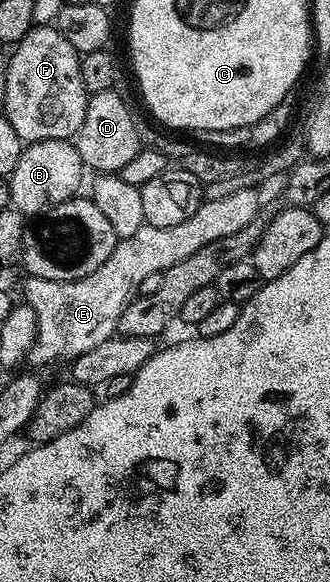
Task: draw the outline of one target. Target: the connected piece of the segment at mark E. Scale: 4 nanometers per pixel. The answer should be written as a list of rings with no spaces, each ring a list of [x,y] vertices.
[[[251,188],[232,192],[232,196],[224,196],[224,200],[205,200],[200,208],[196,208],[196,212],[192,212],[192,216],[188,216],[188,220],[180,224],[172,224],[172,228],[142,226],[140,232],[119,240],[112,256],[108,256],[108,260],[104,260],[104,264],[100,264],[96,272],[88,272],[88,276],[80,280],[61,282],[60,280],[40,280],[27,277],[26,283],[22,286],[22,294],[26,297],[23,299],[25,305],[34,309],[34,315],[38,321],[38,328],[34,332],[34,347],[30,349],[28,355],[29,365],[50,366],[53,362],[62,361],[65,363],[67,360],[79,358],[84,352],[96,348],[96,344],[104,344],[104,340],[115,337],[120,316],[124,316],[124,308],[128,308],[130,301],[138,297],[144,280],[148,280],[148,276],[153,274],[165,274],[168,268],[200,252],[200,248],[213,246],[216,240],[224,236],[232,236],[232,232],[240,232],[244,224],[252,224],[252,220],[260,214],[258,193],[257,189]]]

